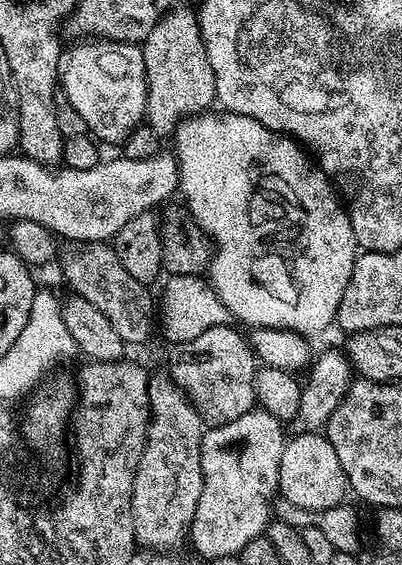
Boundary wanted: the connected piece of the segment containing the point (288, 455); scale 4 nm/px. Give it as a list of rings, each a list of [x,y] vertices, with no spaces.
[[[301,431],[293,434],[282,449],[282,461],[278,465],[279,498],[298,505],[307,511],[325,511],[331,507],[341,506],[345,502],[344,494],[349,494],[348,478],[330,445],[327,434],[315,431]]]

